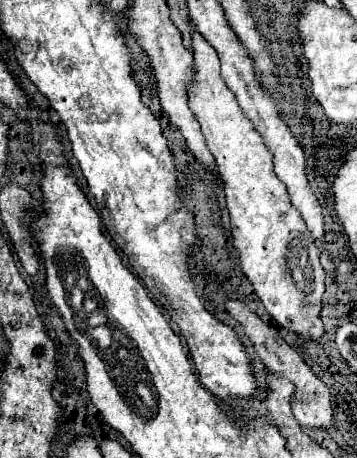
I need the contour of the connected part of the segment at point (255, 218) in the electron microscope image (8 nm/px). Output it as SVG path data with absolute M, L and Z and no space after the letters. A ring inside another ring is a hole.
M190 25L190 31L194 77L186 87L188 107L200 123L206 147L214 155L218 173L224 181L230 229L234 247L240 253L242 271L270 317L280 327L298 333L308 341L318 341L324 333L320 309L326 277L320 265L320 251L312 243L314 239L310 237L304 219L300 219L300 213L292 207L284 183L274 173L272 153L266 149L260 133L222 81L218 53L206 43L194 25Z

